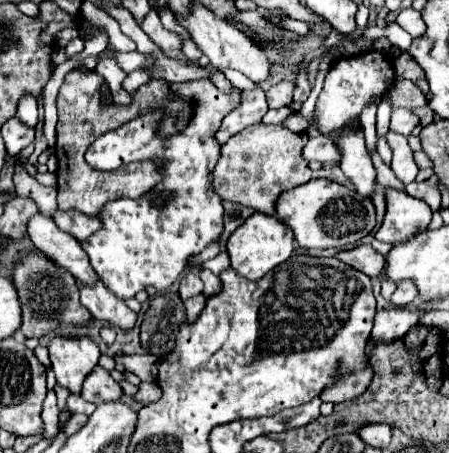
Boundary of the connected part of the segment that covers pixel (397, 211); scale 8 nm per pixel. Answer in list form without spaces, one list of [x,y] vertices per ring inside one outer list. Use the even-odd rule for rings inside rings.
[[[385,187],[385,203],[385,219],[375,237],[391,245],[411,239],[415,233],[423,231],[433,217],[433,211],[427,203],[393,187]]]

